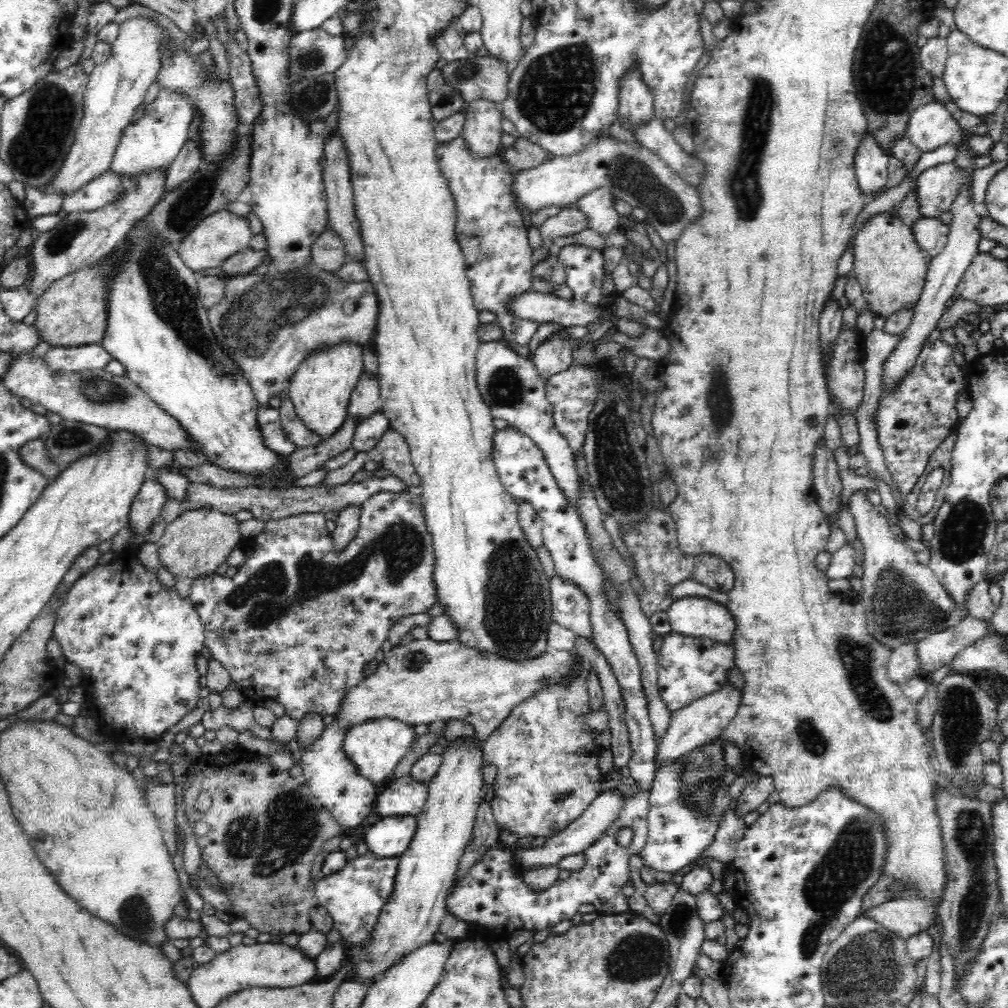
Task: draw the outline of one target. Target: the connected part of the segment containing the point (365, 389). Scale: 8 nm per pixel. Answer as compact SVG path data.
M363 372L351 394L347 415L348 420L366 420L382 411L383 401L380 397L377 377Z

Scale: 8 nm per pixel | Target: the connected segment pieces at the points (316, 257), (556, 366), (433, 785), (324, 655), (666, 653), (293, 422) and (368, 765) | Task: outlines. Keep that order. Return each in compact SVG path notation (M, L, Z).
M326 229L310 245L311 262L322 270L337 271L346 261L344 241L332 229Z
M558 335L549 336L533 353L532 362L535 364L540 377L548 380L553 374L566 370L571 365L572 348L579 346L581 341L562 339Z
M478 738L475 741L458 739L451 742L439 754L442 757L438 772L430 779L424 806L417 814L417 829L409 847L398 856L398 873L395 877L394 892L387 904L383 906L379 914L378 923L374 924L375 930L368 937L366 945L360 945L352 950L351 960L355 967L351 970L352 979L364 983L369 987L374 979L384 975L394 963L401 961L424 944L438 940L439 926L447 914L446 900L450 894L459 860L464 854L465 848L472 840L473 824L484 796L482 788L481 769L486 764L483 759L483 747L480 747Z
M410 489L397 493L380 491L369 496L361 507L356 537L350 544L346 545L343 551L334 553L332 534L328 533L326 528L326 514L321 512L302 513L277 521L269 521L265 524L263 532L260 532L254 538L249 538L248 550L244 550L246 562L237 568L234 578L208 574L208 576L198 576L192 580L192 588L188 597L202 621L205 652L222 663L223 668L226 668L226 671L230 674L231 680L242 689L241 693L246 699L255 703L280 702L285 708L285 714L290 715L290 718L298 722L306 714L319 714L328 720L332 719L341 707L342 699L345 698L349 690L366 679L365 664L374 659L376 652L381 648L381 644L387 639L390 627L400 619L404 619L405 616L426 612L437 602L437 587L433 579L434 541L432 541L432 535L426 527L421 495L413 494Z
M670 631L663 635L662 646L657 651L657 666L658 692L668 712L672 714L678 708L684 708L699 697L716 692L724 684L728 684L728 672L735 668L734 645L732 642L716 643L714 640L682 636Z
M290 397L282 402L279 412L282 431L286 433L288 441L292 442L296 449L318 446L318 444L325 443L326 438L318 437L314 430L310 429L308 425L298 418Z
M382 717L349 728L343 740L343 749L356 767L358 774L370 779L375 785L383 786L398 762L410 752L416 736L414 727L406 724L405 721L394 720L393 717Z

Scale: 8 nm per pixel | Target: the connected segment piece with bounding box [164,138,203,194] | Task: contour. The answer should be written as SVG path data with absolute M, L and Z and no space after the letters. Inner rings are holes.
M201 140L186 141L178 156L167 167L167 177L165 180L165 193L170 193L172 189L178 189L178 184L188 180L196 170L199 164L203 162L201 158Z

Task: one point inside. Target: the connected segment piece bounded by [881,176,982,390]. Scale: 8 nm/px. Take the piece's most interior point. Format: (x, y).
(944, 271)

